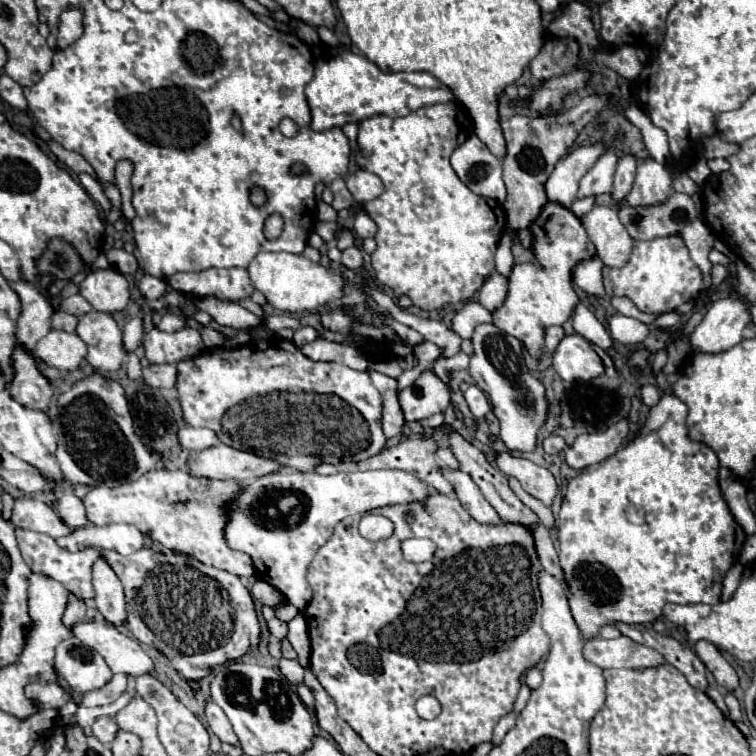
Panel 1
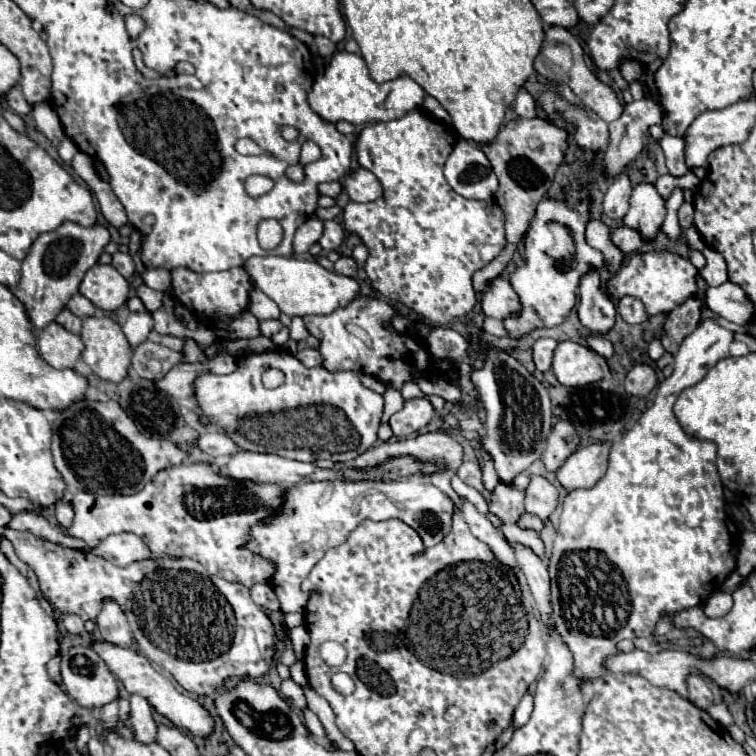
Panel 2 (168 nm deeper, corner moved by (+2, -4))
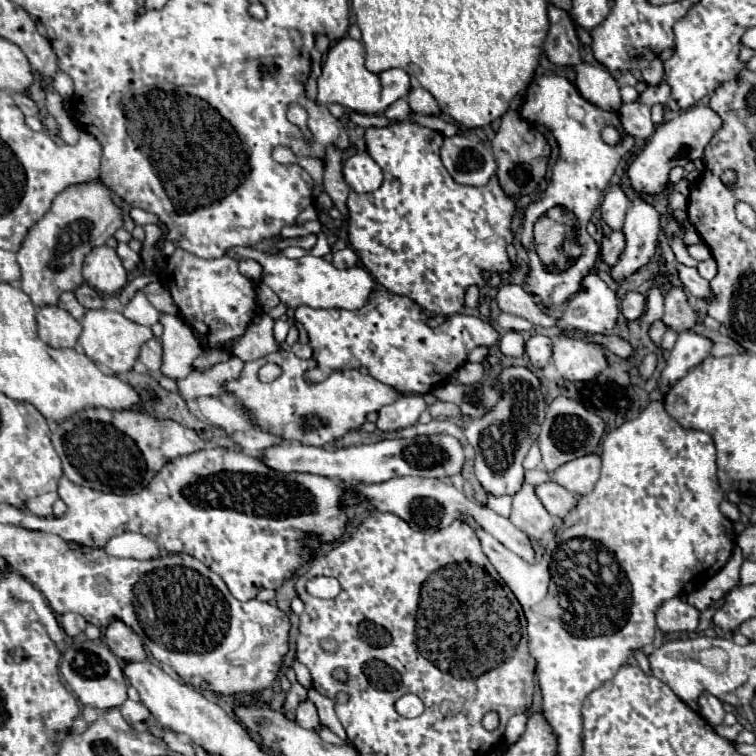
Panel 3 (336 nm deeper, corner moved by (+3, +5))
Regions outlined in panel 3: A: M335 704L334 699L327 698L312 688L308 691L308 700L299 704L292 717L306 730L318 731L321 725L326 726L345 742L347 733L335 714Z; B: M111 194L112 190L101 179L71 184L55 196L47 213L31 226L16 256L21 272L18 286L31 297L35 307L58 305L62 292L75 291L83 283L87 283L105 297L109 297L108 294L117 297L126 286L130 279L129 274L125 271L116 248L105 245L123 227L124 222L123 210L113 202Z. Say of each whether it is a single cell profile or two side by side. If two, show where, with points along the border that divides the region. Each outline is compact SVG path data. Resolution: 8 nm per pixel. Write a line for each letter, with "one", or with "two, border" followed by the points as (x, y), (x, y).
A: two, border (308, 698), (315, 707), (315, 712), (321, 724)
B: two, border (104, 245), (96, 245), (83, 259), (81, 274), (84, 282)

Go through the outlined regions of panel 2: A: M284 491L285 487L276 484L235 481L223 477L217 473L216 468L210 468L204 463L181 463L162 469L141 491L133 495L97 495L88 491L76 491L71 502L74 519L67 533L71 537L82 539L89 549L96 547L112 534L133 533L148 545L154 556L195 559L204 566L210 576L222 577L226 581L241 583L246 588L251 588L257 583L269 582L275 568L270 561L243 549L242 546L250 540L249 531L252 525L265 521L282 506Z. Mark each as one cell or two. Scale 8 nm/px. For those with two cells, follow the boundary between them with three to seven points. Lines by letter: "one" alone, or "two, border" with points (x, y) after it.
A: one

